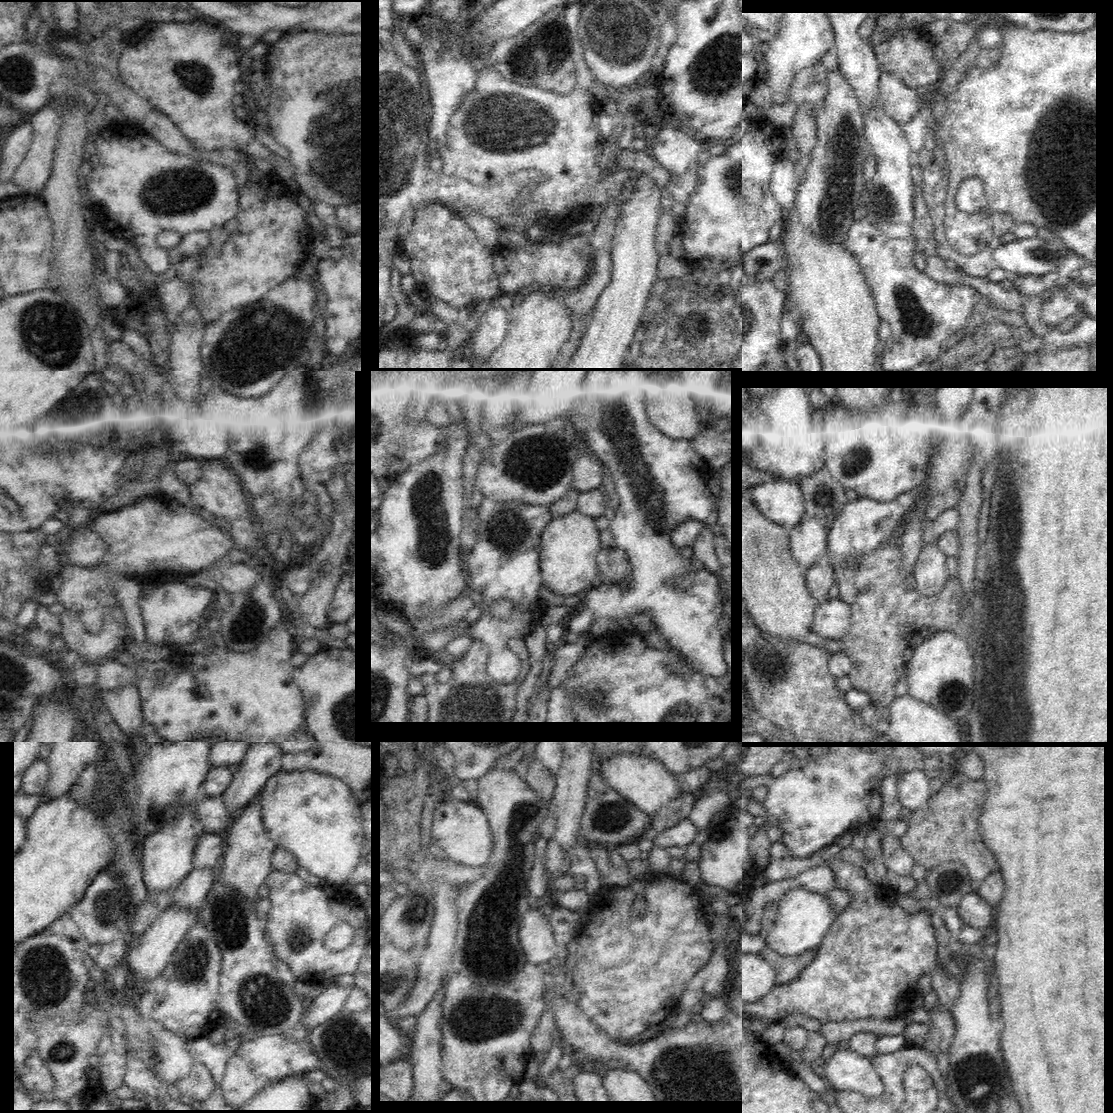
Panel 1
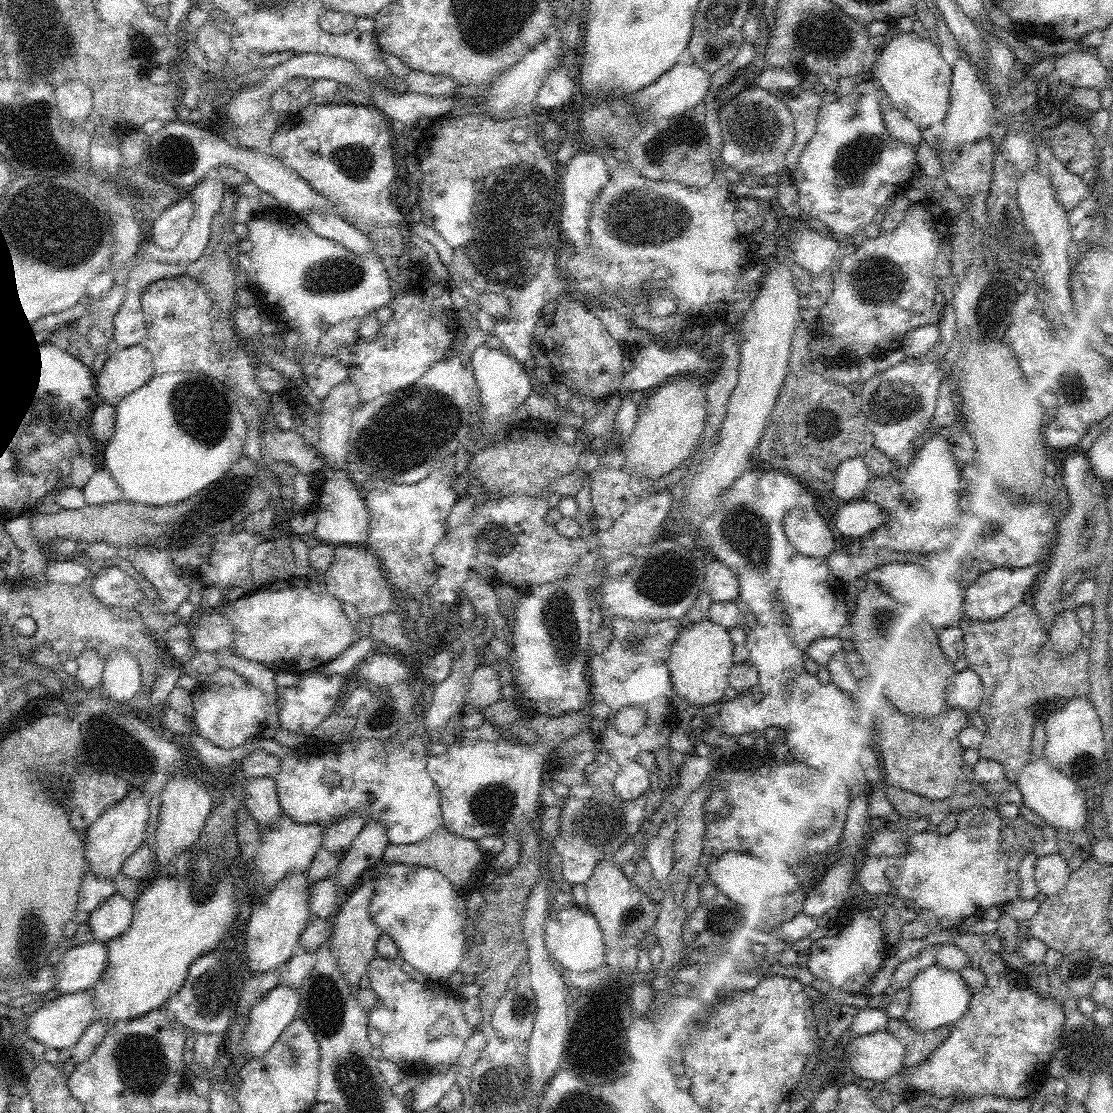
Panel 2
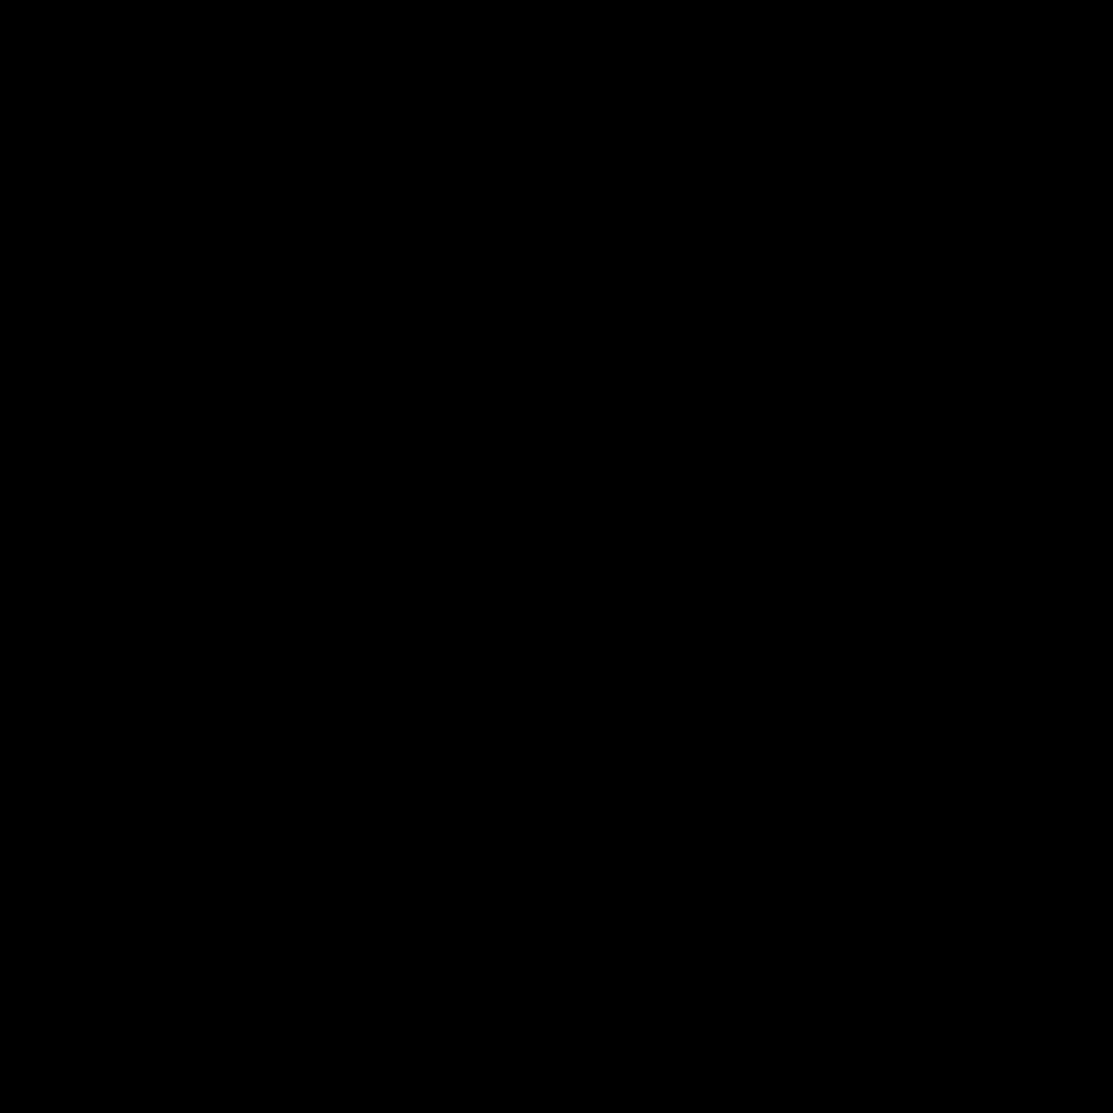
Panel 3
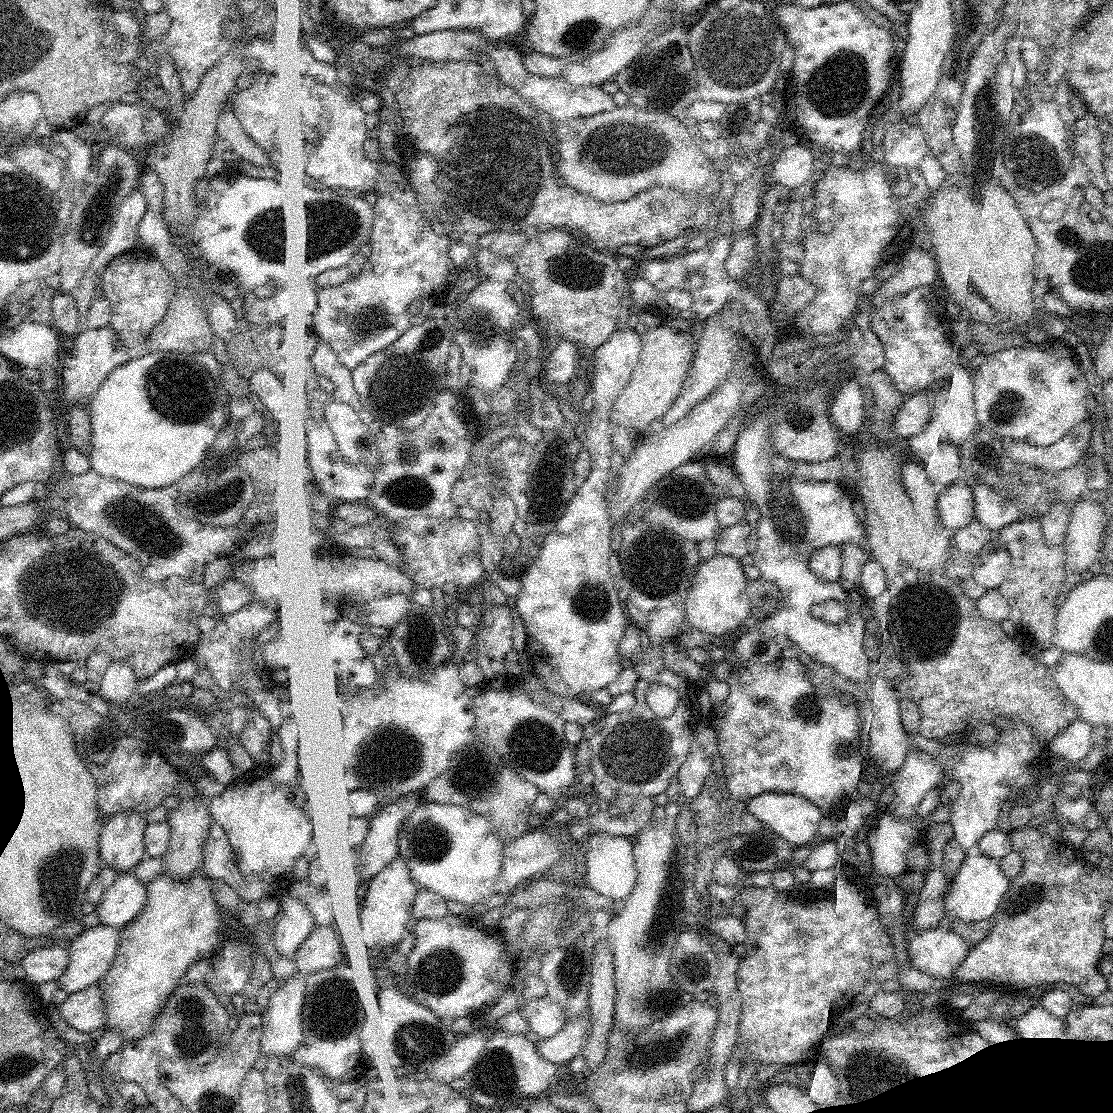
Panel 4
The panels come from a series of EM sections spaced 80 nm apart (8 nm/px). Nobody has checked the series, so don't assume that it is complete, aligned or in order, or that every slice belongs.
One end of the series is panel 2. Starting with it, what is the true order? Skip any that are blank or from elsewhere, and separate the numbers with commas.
2, 1, 4

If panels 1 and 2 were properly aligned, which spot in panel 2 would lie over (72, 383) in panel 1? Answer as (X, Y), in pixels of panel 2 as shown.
(228, 467)

